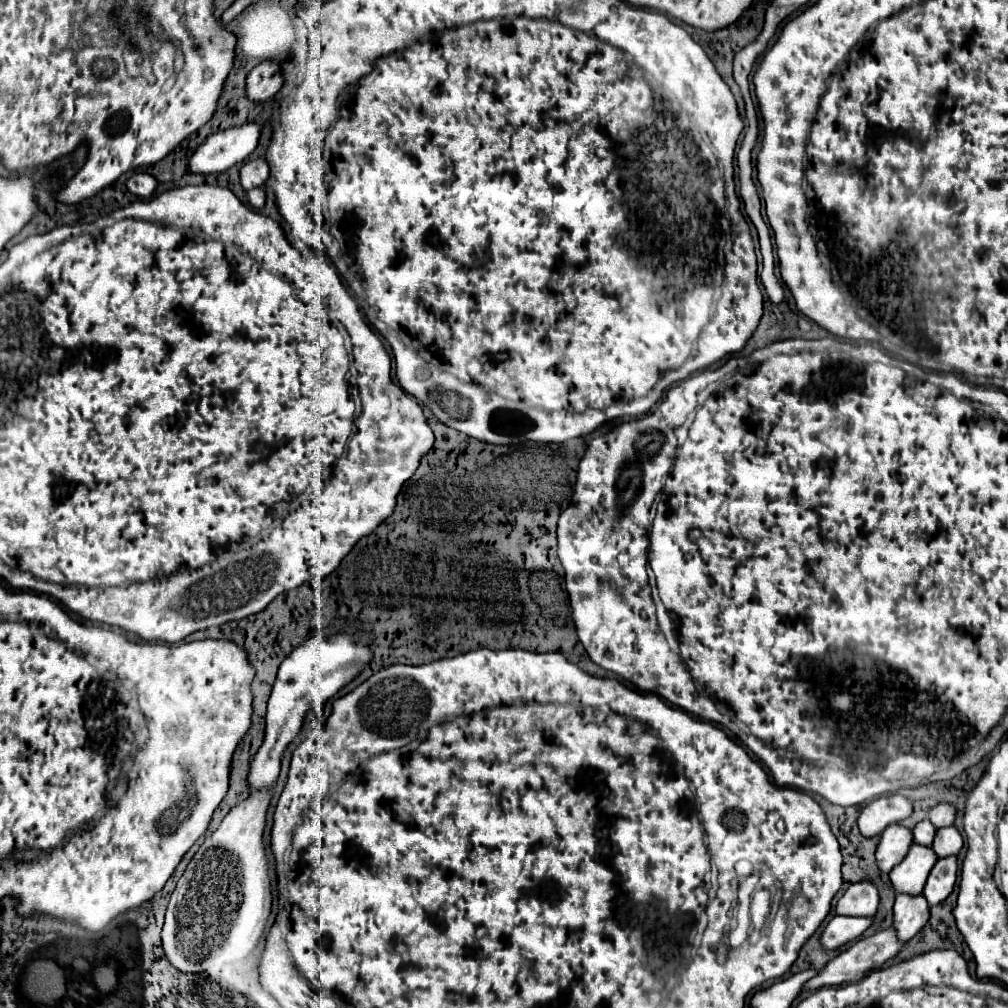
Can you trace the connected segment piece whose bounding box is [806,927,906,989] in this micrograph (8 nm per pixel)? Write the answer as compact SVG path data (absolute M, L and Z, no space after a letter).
M888 927L868 939L860 939L856 941L850 949L846 949L844 953L840 953L836 959L832 959L814 979L810 979L806 983L806 989L820 989L820 987L830 987L830 985L842 985L842 983L852 983L852 981L860 981L866 973L870 973L872 969L880 969L886 961L894 959L902 949L904 949L904 941L900 941L896 937L896 929Z

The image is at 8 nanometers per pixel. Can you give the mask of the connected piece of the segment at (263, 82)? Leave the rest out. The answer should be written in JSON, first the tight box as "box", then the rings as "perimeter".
{"box":[246,61,282,101],"perimeter":[[[262,61],[246,77],[246,95],[252,101],[266,101],[280,91],[282,83],[278,61]]]}

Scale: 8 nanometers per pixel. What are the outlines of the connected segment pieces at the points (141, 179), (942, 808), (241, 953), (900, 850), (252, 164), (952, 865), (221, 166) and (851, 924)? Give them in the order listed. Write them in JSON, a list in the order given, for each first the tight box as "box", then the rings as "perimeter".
[{"box":[128,173,156,199],"perimeter":[[[134,173],[130,179],[128,179],[128,191],[130,193],[134,193],[134,195],[138,195],[138,197],[142,197],[142,199],[148,199],[152,193],[154,193],[154,189],[156,189],[156,179],[152,177],[152,175],[148,175],[148,173]]]},{"box":[930,803,956,829],"perimeter":[[[940,803],[930,813],[930,821],[936,829],[950,827],[954,823],[954,819],[956,819],[956,807],[950,805],[950,803]]]},{"box":[162,789,272,975],"perimeter":[[[270,789],[252,791],[240,805],[236,805],[220,823],[220,827],[206,837],[200,849],[186,865],[184,875],[178,879],[176,889],[166,909],[166,923],[162,929],[162,943],[170,963],[186,973],[208,971],[216,975],[226,963],[246,959],[264,933],[272,909],[272,889],[268,875],[268,857],[264,849],[266,811],[270,805]]]},{"box":[876,823,912,873],"perimeter":[[[898,823],[890,825],[882,833],[882,839],[876,849],[876,861],[878,861],[878,867],[882,869],[882,873],[890,873],[890,869],[894,869],[894,865],[904,861],[910,845],[912,845],[912,831]]]},{"box":[240,159,270,189],"perimeter":[[[250,159],[240,169],[240,183],[244,189],[262,187],[270,177],[270,167],[266,159]]]},{"box":[922,855,958,907],"perimeter":[[[952,855],[952,857],[938,859],[928,875],[928,881],[926,881],[922,895],[926,897],[926,901],[932,907],[942,903],[952,893],[956,877],[958,877],[958,857]]]},{"box":[192,123,260,173],"perimeter":[[[244,123],[226,131],[212,133],[192,155],[192,173],[222,173],[252,155],[260,139],[258,123]]]},{"box":[822,915,874,949],"perimeter":[[[836,915],[822,933],[822,947],[826,949],[838,949],[854,939],[858,939],[870,925],[874,917],[840,917]]]}]

